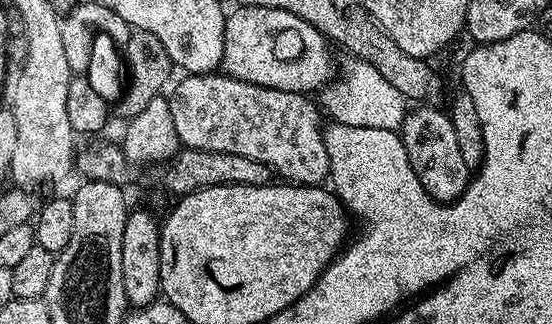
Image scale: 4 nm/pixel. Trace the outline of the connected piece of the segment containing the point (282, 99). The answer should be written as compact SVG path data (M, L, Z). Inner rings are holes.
M221 73L187 74L182 78L168 98L177 137L183 146L249 157L260 161L281 180L297 186L319 186L329 178L324 125L320 123L322 113L309 96L252 85Z

